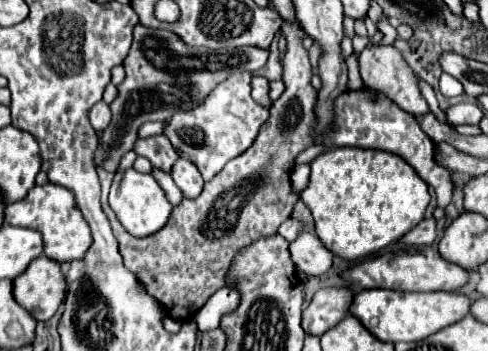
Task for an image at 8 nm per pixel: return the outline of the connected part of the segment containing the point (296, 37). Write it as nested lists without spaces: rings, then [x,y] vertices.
[[[297,21],[283,23],[281,31],[287,37],[287,53],[283,61],[285,91],[271,105],[271,115],[265,125],[261,125],[253,147],[229,161],[221,173],[207,181],[197,199],[185,199],[185,203],[173,207],[169,223],[161,231],[143,239],[129,235],[108,203],[114,173],[97,167],[101,205],[113,227],[113,235],[119,241],[119,253],[123,255],[125,267],[147,285],[147,293],[155,297],[163,311],[175,321],[191,321],[205,301],[217,289],[227,285],[225,277],[235,255],[249,243],[275,235],[279,225],[289,219],[293,205],[299,199],[291,187],[291,171],[297,153],[311,145],[309,137],[315,123],[313,107],[317,91],[311,87],[307,51],[301,47],[305,33],[301,33]]]

